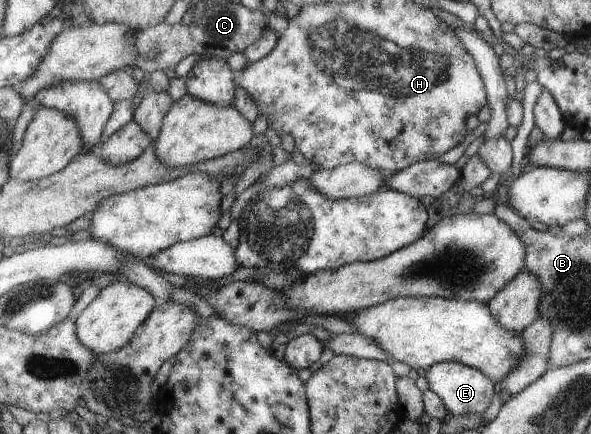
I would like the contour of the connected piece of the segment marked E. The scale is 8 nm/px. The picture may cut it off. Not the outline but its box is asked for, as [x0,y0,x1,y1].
[425,361,494,416]

